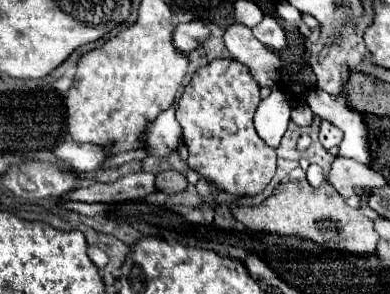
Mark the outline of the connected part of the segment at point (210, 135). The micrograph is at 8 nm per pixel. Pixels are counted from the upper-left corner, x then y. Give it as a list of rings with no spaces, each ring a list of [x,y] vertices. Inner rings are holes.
[[[215,59],[193,75],[177,107],[177,121],[189,149],[189,167],[233,195],[257,195],[275,175],[277,153],[253,127],[253,115],[261,101],[259,89],[259,83],[243,63]]]

